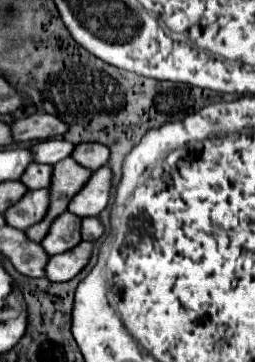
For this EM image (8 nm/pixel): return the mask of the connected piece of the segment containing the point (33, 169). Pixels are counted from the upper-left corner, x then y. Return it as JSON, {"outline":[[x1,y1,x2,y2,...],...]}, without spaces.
{"outline":[[33,163,33,165,29,165,29,169,21,177,21,181,25,181,25,185,29,185,29,189,43,189,43,187,49,187,51,173,53,173,51,165]]}

